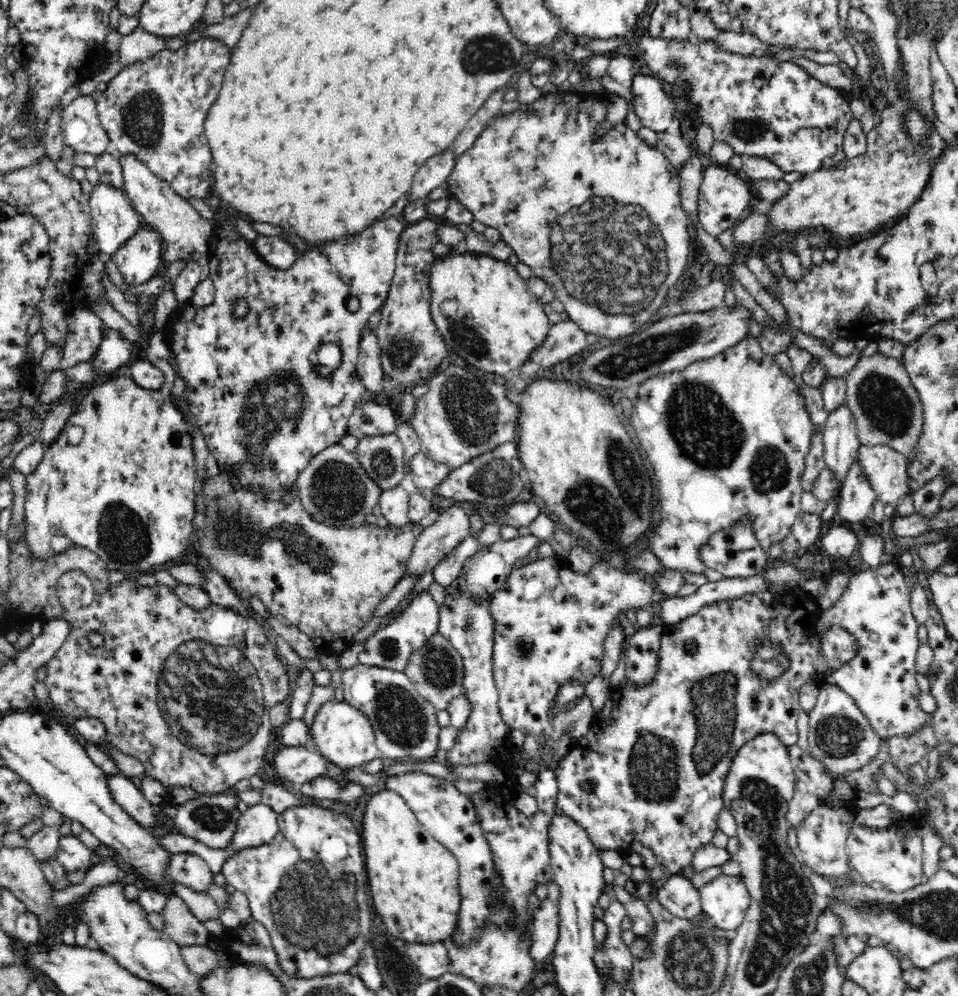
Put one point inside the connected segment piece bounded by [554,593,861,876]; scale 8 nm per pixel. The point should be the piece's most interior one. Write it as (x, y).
(657, 755)

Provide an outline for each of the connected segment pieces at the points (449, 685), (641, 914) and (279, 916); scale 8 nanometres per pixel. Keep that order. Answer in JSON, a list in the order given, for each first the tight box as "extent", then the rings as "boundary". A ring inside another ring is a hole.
[{"extent":[342,634,464,762],"boundary":[[[436,634],[422,647],[411,657],[405,673],[356,664],[342,674],[344,701],[368,715],[382,758],[412,762],[435,760],[441,729],[436,713],[446,710],[462,692],[464,664],[454,645]]]},{"extent":[611,887,655,937],"boundary":[[[614,887],[611,896],[626,907],[626,915],[632,922],[632,932],[636,936],[648,937],[654,932],[655,920],[646,905],[645,899],[639,899],[624,888]]]},{"extent":[217,803,374,978],"boundary":[[[300,803],[292,805],[290,808],[278,813],[277,819],[279,829],[274,838],[266,844],[254,848],[244,848],[242,852],[227,858],[222,863],[217,879],[246,894],[252,911],[252,920],[258,921],[268,929],[271,945],[275,952],[275,960],[277,960],[278,966],[284,974],[294,978],[314,978],[349,971],[360,960],[363,946],[365,945],[364,942],[366,942],[364,932],[370,932],[372,914],[374,912],[374,907],[370,900],[370,890],[366,890],[368,888],[366,884],[369,884],[369,877],[367,876],[365,858],[362,856],[362,835],[360,835],[358,828],[354,826],[354,822],[346,814],[316,805]]]}]

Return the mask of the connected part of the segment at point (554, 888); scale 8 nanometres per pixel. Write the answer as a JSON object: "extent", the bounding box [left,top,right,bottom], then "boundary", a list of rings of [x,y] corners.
{"extent":[532,882,559,962],"boundary":[[[552,882],[547,885],[547,896],[540,904],[534,916],[534,942],[532,942],[532,957],[538,962],[554,952],[559,936],[559,886]]]}

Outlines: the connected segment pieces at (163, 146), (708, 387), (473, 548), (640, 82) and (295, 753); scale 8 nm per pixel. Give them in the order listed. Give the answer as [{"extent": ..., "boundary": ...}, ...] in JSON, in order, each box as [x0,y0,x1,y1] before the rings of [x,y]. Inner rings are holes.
[{"extent":[98,38,231,200],"boundary":[[[202,38],[198,42],[192,42],[188,46],[181,46],[178,50],[164,49],[158,54],[154,54],[152,58],[148,58],[146,62],[136,62],[130,64],[120,71],[112,80],[108,82],[108,86],[104,92],[101,93],[102,98],[98,98],[98,115],[103,128],[107,131],[111,142],[116,146],[116,150],[120,152],[121,156],[133,156],[135,160],[140,162],[156,179],[166,183],[174,194],[181,196],[185,200],[188,198],[198,198],[198,200],[205,200],[208,194],[214,192],[214,174],[212,174],[214,166],[214,155],[212,155],[212,148],[209,140],[205,134],[205,123],[209,118],[210,110],[213,110],[215,103],[218,101],[222,82],[229,65],[229,58],[231,50],[220,40],[214,38]]]},{"extent":[627,336,816,574],"boundary":[[[747,336],[738,344],[730,346],[725,352],[706,360],[698,360],[698,362],[687,366],[684,372],[654,376],[650,380],[642,382],[637,388],[637,397],[633,400],[633,410],[627,422],[633,426],[640,444],[646,451],[647,460],[654,468],[654,476],[658,481],[658,490],[660,490],[660,498],[662,498],[662,514],[660,514],[662,518],[659,519],[658,530],[650,538],[648,546],[666,569],[690,572],[690,574],[704,574],[708,570],[708,565],[700,555],[702,546],[708,544],[714,534],[717,534],[720,530],[734,528],[734,526],[742,524],[744,520],[745,524],[754,531],[755,537],[766,556],[768,556],[774,542],[781,542],[784,538],[788,539],[790,537],[792,526],[801,512],[800,497],[803,489],[800,482],[806,468],[805,458],[809,452],[811,438],[816,432],[816,427],[810,421],[804,404],[805,398],[802,396],[799,387],[778,366],[772,356],[762,352],[754,337]]]},{"extent":[433,516,487,588],"boundary":[[[476,516],[472,517],[470,534],[433,568],[433,578],[436,583],[446,588],[454,582],[464,561],[483,547],[478,541],[478,532],[481,532],[486,523],[487,521],[482,521]]]},{"extent":[631,74,676,133],"boundary":[[[637,74],[632,80],[631,92],[634,95],[632,104],[634,105],[636,115],[640,117],[642,125],[657,133],[666,132],[672,122],[674,122],[676,107],[670,101],[668,93],[662,89],[662,83],[648,75]]]},{"extent":[274,746,330,786],"boundary":[[[283,746],[274,755],[276,775],[294,786],[328,776],[330,761],[322,753],[302,746]]]}]

